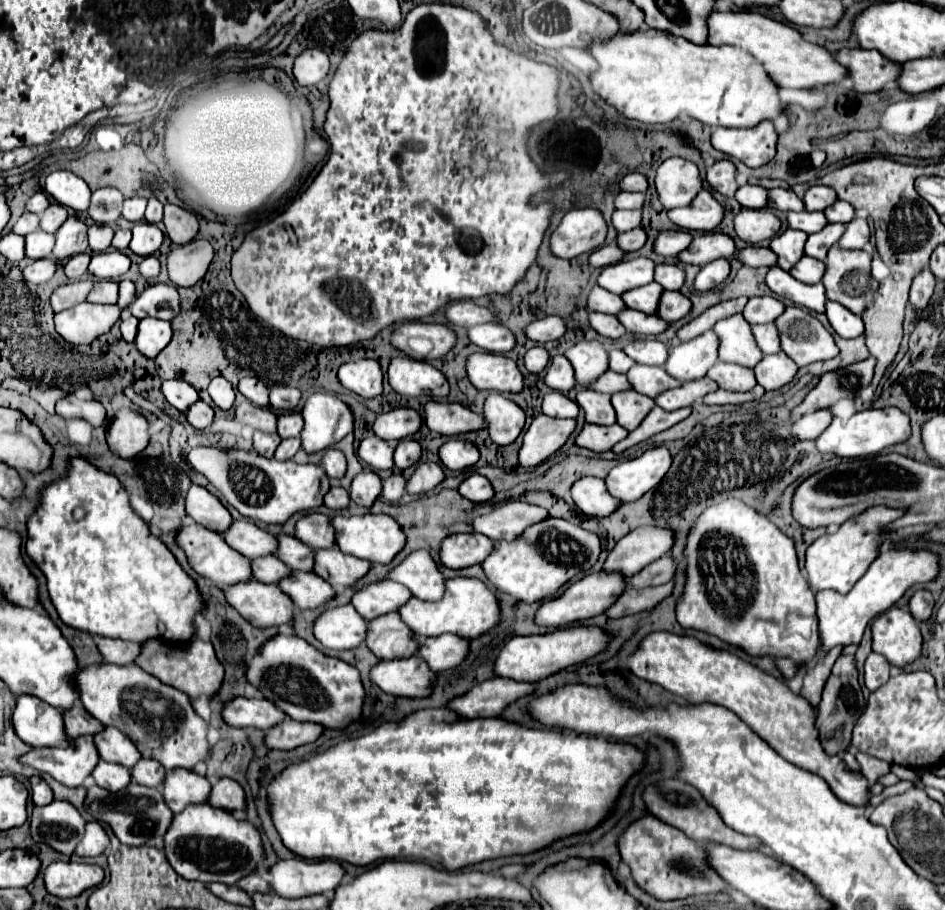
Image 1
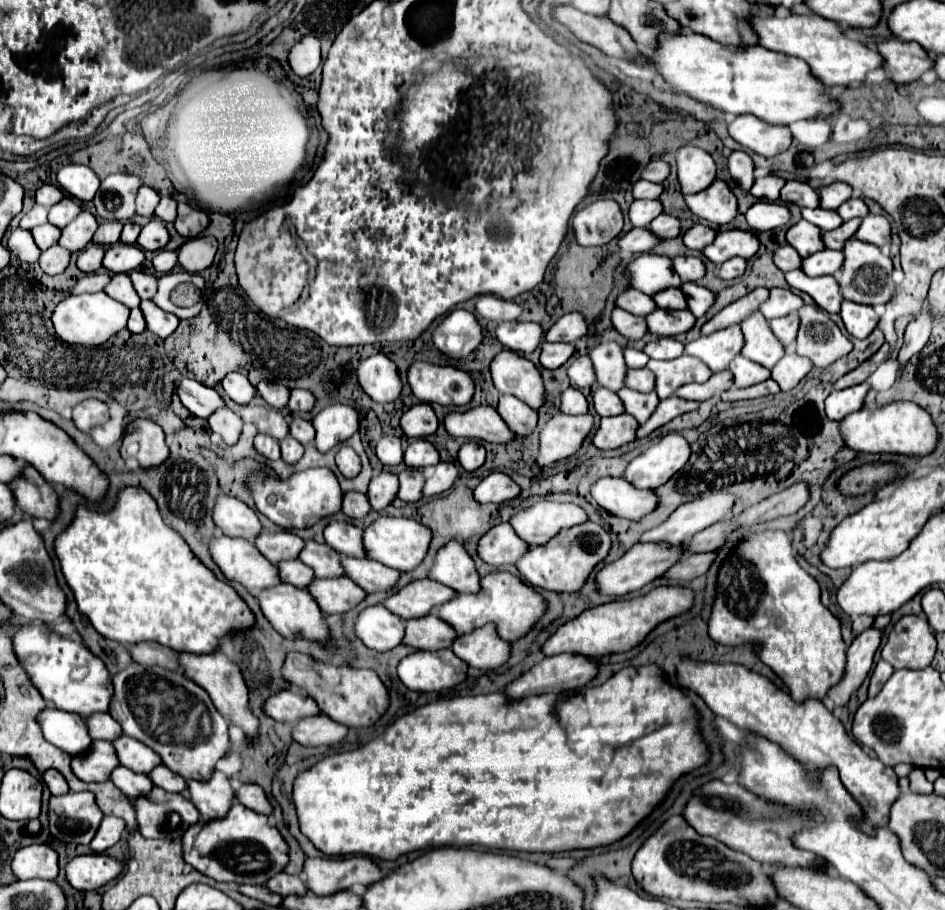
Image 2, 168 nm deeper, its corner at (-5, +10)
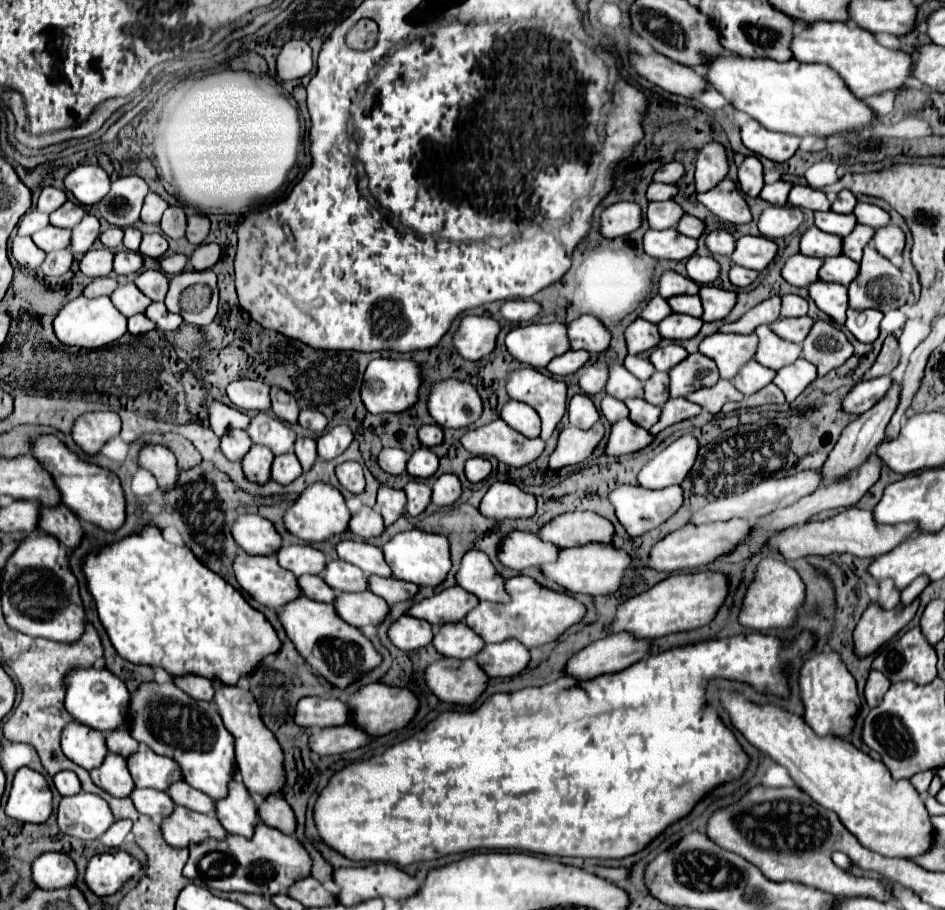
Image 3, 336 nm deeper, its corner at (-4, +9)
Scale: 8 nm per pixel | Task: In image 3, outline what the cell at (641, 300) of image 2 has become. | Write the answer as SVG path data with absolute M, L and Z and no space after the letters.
M654 296L654 298L648 300L648 304L646 304L646 308L642 310L640 318L658 324L660 320L664 320L664 318L670 316L670 314L672 314L672 308L668 306L666 298L662 298L662 296Z

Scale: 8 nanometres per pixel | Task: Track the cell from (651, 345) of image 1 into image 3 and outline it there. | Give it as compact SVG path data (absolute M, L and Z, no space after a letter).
M670 344L670 346L664 346L664 348L654 348L652 354L650 354L650 362L654 364L656 370L668 372L676 364L680 364L686 356L688 356L688 352L682 346Z

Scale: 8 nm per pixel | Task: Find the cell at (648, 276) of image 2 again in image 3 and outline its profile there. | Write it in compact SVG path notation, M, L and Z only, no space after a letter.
M664 272L660 278L660 296L664 298L672 298L672 296L680 296L680 294L698 294L700 286L696 282L692 282L690 278L684 278L676 272Z

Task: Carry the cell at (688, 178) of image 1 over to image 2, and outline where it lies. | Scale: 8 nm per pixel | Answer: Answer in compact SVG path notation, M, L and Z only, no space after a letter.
M683 145L675 157L681 193L699 193L715 181L715 161L707 151L693 145Z

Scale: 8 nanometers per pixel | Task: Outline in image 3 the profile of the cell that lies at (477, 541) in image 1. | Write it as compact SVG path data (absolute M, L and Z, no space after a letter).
M512 532L502 542L500 548L500 562L514 570L524 570L532 566L542 566L546 562L554 562L558 558L560 548L540 540L536 534L530 532Z

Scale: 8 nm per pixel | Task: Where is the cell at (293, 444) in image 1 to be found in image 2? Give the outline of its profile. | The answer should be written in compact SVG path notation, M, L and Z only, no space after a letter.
M287 435L287 437L281 441L281 457L283 457L283 461L287 461L287 463L299 461L301 455L303 455L303 451L305 451L305 447L303 447L297 439L293 439L291 435Z

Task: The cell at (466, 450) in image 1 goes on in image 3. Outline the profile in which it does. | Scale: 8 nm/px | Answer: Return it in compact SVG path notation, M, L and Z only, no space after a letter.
M474 456L474 458L470 458L470 460L466 462L466 478L468 478L472 484L482 482L490 472L492 472L492 464L490 464L486 458Z

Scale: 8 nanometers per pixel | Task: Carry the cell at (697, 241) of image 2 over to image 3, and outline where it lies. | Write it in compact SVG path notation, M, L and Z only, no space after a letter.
M716 230L716 232L706 234L706 246L712 254L730 256L736 248L736 238L726 230Z

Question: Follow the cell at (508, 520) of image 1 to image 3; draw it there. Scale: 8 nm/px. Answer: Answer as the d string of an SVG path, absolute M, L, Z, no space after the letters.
M570 512L552 518L538 536L558 548L574 548L590 542L610 544L614 538L614 524L596 512Z

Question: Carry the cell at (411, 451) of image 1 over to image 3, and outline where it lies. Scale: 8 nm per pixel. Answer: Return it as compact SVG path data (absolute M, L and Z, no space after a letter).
M428 448L416 450L416 452L410 456L408 468L406 468L406 472L408 472L412 478L420 478L420 480L434 476L436 470L438 470L438 456L436 456L432 450L428 450Z

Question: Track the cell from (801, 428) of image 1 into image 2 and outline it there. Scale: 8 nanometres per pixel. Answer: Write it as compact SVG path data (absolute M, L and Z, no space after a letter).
M859 383L849 389L831 391L831 395L825 399L825 413L833 421L841 421L845 415L861 409L863 397L867 393L867 383Z

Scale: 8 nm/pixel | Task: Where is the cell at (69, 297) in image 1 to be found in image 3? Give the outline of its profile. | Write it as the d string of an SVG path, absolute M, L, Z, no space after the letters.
M110 276L106 278L94 278L86 288L84 288L84 296L86 298L98 298L98 296L110 296L114 290L118 288L118 282Z

